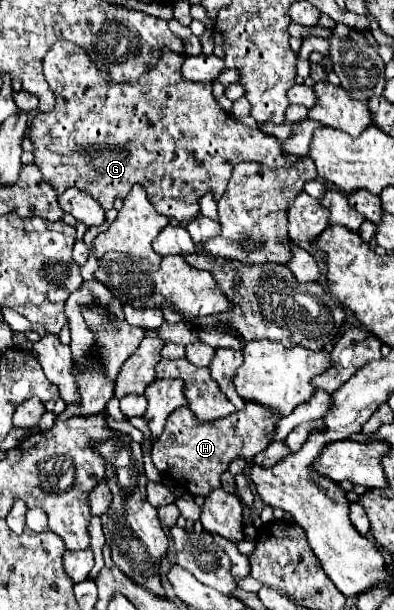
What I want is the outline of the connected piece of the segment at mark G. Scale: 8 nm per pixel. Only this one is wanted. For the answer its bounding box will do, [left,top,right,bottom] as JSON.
[30,42,300,222]

